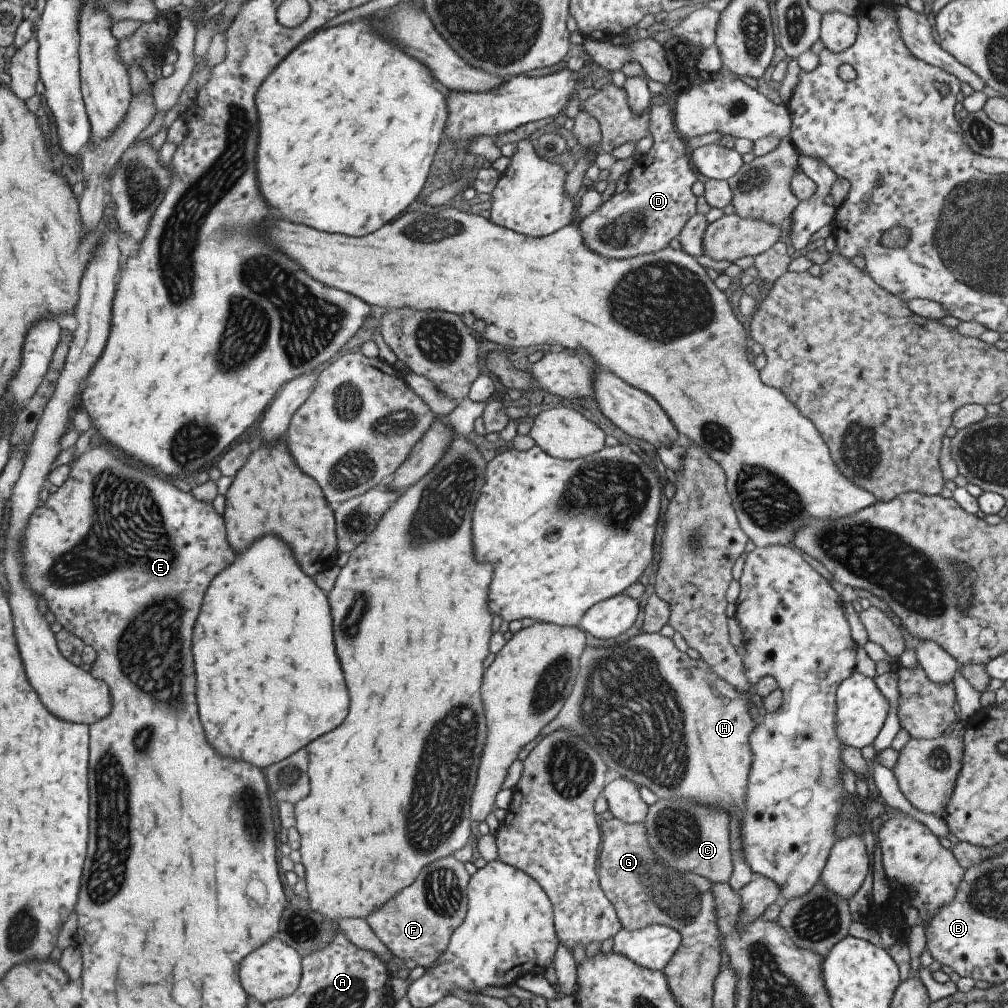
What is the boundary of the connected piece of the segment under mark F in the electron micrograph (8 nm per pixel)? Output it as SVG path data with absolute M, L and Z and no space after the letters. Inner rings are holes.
M453 855L440 858L421 868L409 886L367 915L365 922L392 956L401 960L411 958L417 965L428 967L447 946L451 933L466 915L469 879L463 863Z

